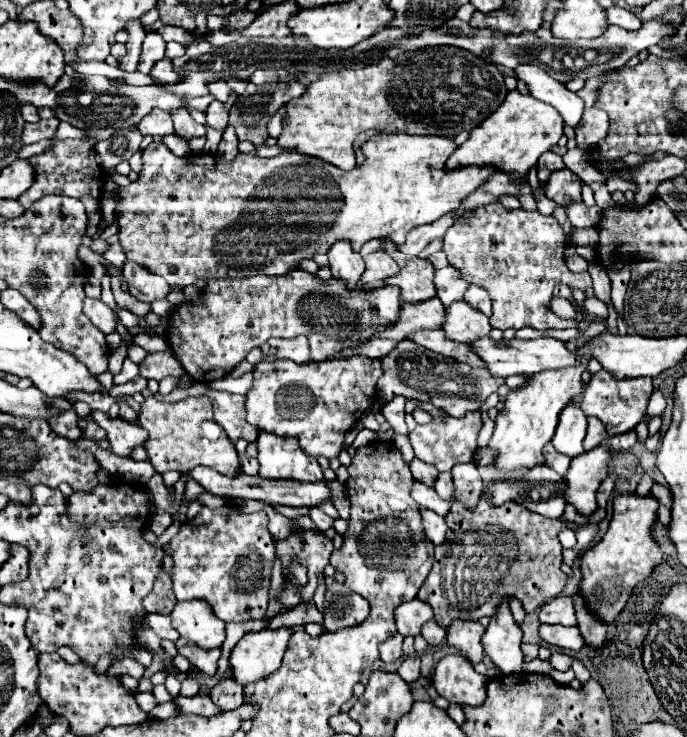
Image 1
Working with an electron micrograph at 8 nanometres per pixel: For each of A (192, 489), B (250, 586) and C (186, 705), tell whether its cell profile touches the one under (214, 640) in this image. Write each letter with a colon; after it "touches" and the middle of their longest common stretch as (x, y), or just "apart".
A: apart
B: touches (208, 605)
C: apart

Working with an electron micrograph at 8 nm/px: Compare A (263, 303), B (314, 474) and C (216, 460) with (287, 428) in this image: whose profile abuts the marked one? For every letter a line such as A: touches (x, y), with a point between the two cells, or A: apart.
A: touches (326, 358)
B: touches (292, 437)
C: apart

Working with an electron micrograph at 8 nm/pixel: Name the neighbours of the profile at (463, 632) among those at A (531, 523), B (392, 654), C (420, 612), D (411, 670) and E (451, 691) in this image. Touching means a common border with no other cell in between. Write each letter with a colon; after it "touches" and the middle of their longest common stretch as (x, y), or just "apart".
A: touches (462, 619)
B: apart
C: apart
D: apart
E: touches (465, 657)

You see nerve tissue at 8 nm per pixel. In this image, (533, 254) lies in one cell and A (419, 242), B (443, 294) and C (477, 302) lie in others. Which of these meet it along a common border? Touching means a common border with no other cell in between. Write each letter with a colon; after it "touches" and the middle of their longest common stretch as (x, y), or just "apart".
A: touches (449, 227)
B: touches (459, 274)
C: touches (487, 294)

